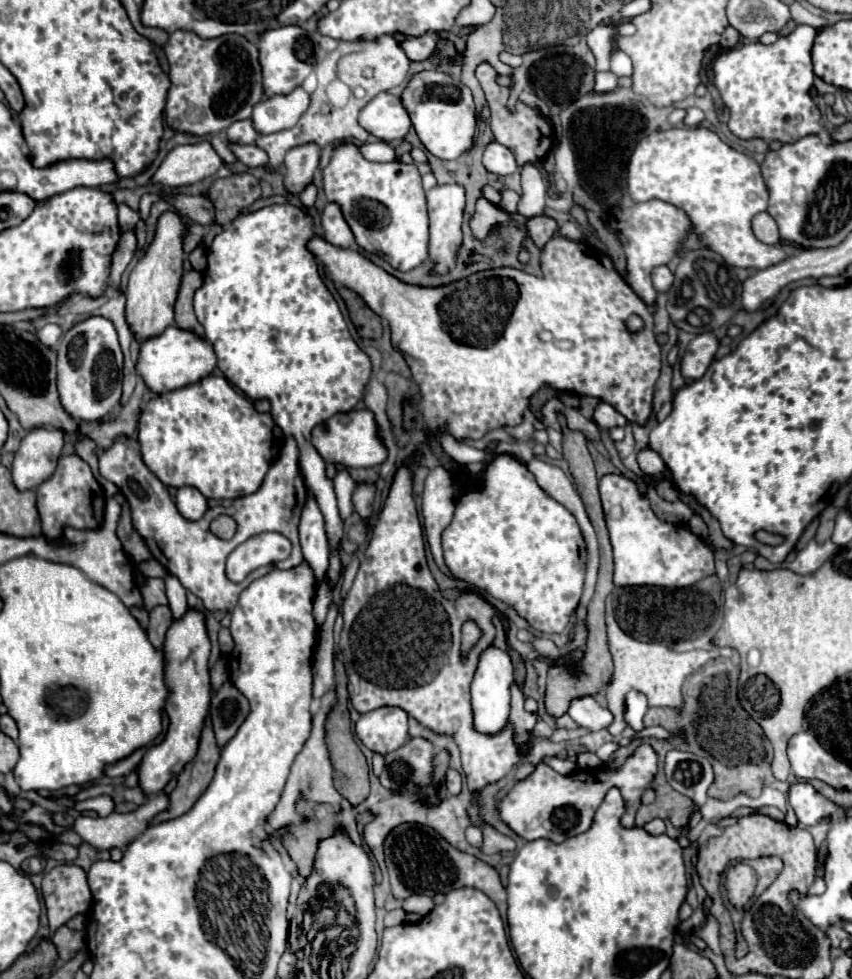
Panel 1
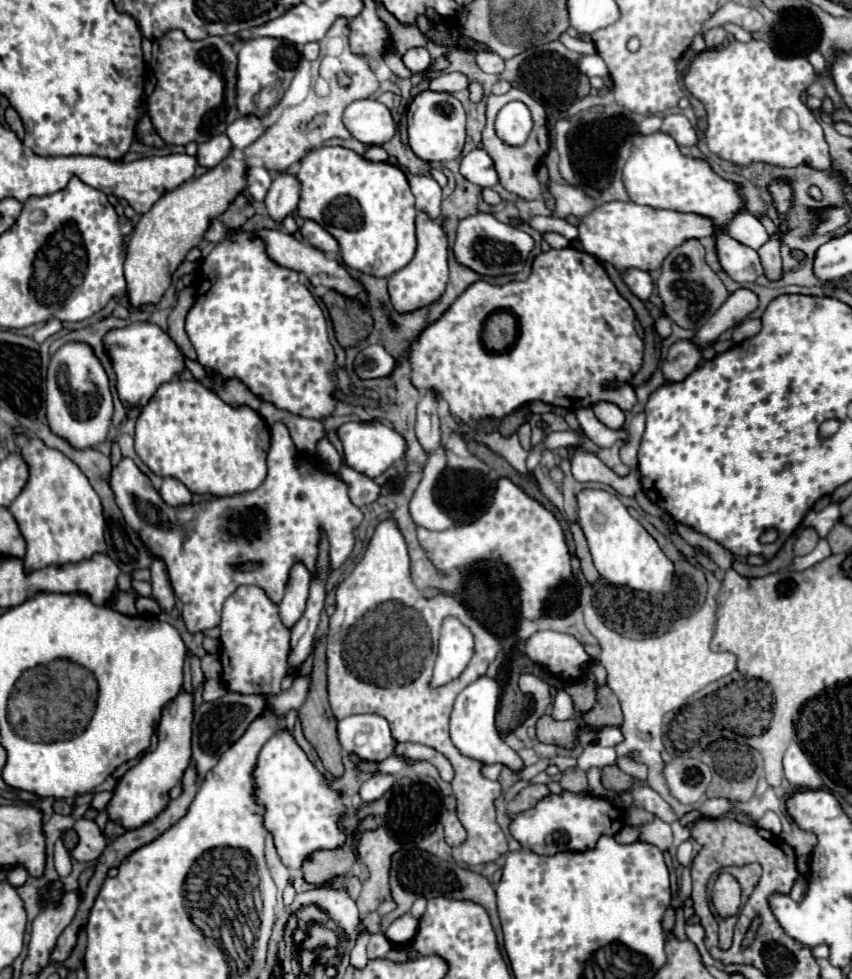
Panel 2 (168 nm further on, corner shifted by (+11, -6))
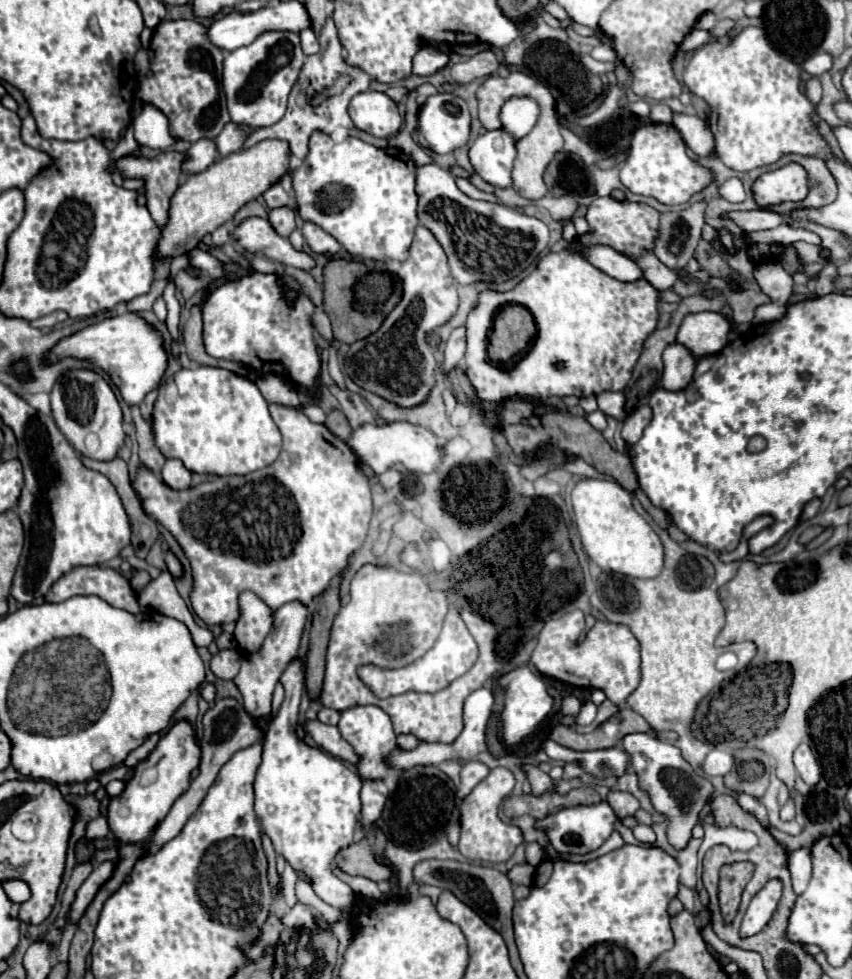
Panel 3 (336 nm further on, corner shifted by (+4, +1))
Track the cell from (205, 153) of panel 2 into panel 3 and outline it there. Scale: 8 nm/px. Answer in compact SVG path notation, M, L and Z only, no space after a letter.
M197 140L195 144L191 144L191 148L187 150L187 158L181 166L183 174L197 174L207 170L207 166L211 166L217 158L217 148L213 140Z

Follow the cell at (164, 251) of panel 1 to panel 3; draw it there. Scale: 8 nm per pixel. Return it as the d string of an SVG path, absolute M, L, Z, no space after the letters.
M263 140L249 150L241 150L213 162L205 172L193 174L177 188L177 196L171 200L169 224L163 228L163 236L157 244L159 256L181 256L207 234L233 220L237 210L251 200L263 196L273 184L277 184L289 172L289 142Z

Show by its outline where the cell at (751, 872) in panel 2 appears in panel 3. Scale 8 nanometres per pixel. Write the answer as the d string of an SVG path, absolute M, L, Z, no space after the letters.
M737 862L737 864L727 864L721 868L721 882L719 882L719 904L721 904L721 914L727 922L733 920L739 908L741 892L745 884L753 876L753 864L749 862Z

